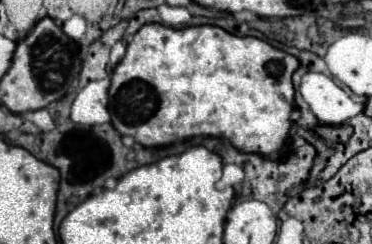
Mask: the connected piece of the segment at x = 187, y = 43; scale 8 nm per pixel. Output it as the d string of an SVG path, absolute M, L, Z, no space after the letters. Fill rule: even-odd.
M149 23L135 33L129 43L129 53L125 53L123 61L115 67L115 75L111 75L111 123L121 135L133 137L143 147L167 145L197 135L219 135L229 139L241 153L257 153L269 161L285 161L287 153L283 149L289 141L295 97L291 75L297 67L297 57L257 37L237 37L215 25L175 29Z

